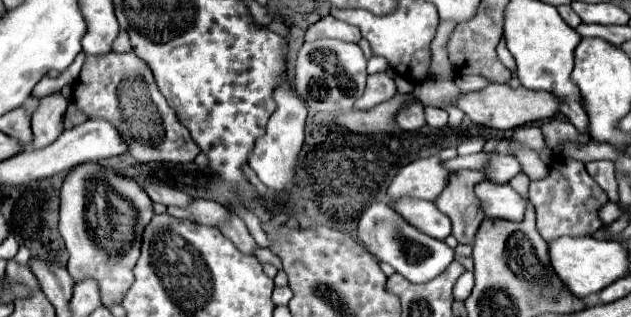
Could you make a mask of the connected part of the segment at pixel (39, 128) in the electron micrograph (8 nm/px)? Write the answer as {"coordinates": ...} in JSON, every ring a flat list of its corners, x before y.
{"coordinates":[[57,91,39,101,37,111,33,113,31,127,33,127,33,147,41,149,53,143,63,131,63,115,69,105,69,99]]}

